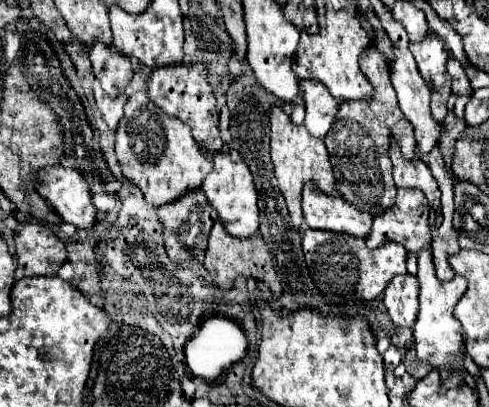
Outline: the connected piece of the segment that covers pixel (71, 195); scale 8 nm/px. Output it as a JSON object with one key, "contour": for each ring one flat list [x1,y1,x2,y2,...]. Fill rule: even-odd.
{"contour":[[61,164,43,168,37,190,55,208,63,222,81,230,95,228,97,210,91,202,89,184,75,168,65,168]]}

